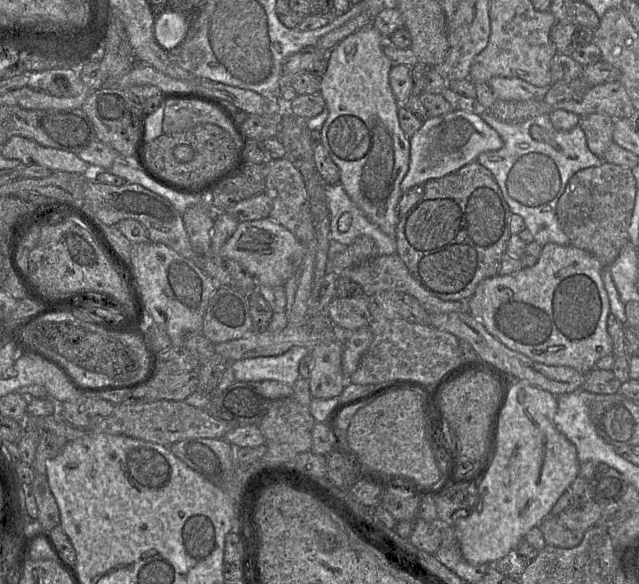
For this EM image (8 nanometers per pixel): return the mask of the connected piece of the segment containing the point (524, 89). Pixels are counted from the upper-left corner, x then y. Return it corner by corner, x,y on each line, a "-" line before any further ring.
493,77
488,85
497,99
523,101
544,99
548,88
539,88
518,78

